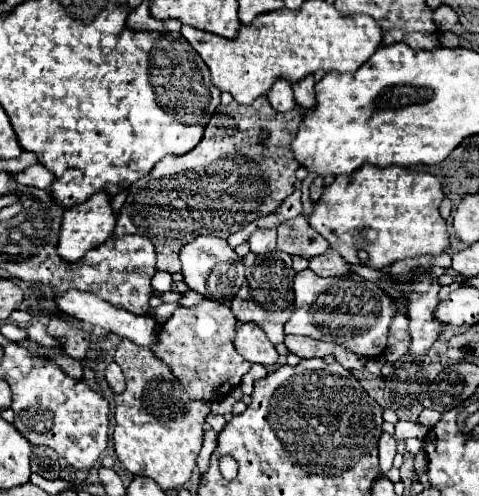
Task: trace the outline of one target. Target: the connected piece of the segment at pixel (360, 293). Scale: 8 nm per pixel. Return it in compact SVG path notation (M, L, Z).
M306 269L294 277L294 311L284 331L308 335L318 341L332 341L360 357L374 359L384 355L388 347L388 331L394 315L396 301L376 283L366 281L358 273L324 279Z

